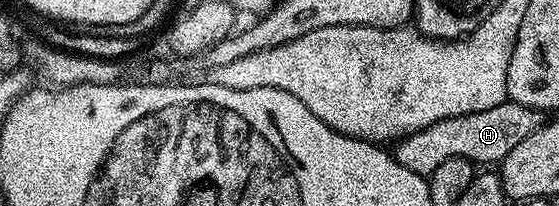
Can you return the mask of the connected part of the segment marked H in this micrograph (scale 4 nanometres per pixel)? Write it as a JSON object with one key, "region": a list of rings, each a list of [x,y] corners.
{"region":[[[506,99],[499,103],[499,107],[475,111],[471,115],[455,115],[451,119],[439,119],[439,123],[431,123],[410,137],[402,137],[392,146],[391,155],[400,165],[426,179],[448,157],[462,157],[481,167],[493,167],[502,161],[507,151],[512,151],[517,144],[523,143],[523,139],[527,139],[527,135],[541,128],[541,117],[542,110],[523,107],[523,103]]]}

